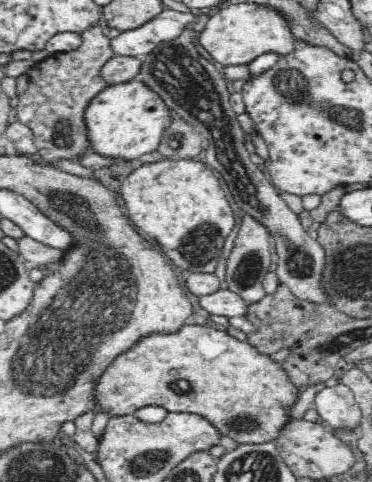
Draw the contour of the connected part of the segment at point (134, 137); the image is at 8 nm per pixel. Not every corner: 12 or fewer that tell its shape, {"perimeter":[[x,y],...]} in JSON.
{"perimeter":[[132,79],[84,111],[88,150],[118,162],[156,154],[172,115]]}

